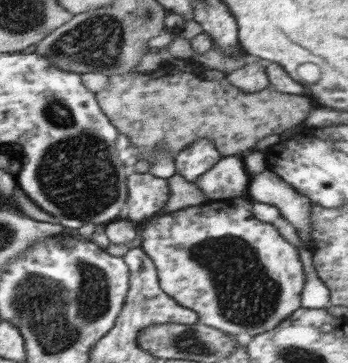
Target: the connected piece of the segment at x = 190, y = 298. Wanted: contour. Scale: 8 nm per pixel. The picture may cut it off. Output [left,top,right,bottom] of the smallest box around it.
[137,199,305,336]

